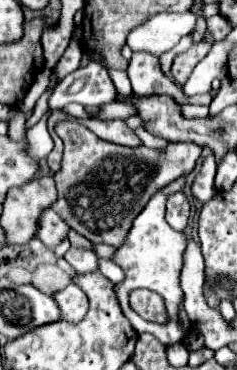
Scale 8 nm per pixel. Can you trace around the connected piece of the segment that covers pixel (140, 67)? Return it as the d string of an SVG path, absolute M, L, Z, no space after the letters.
M135 53L131 57L127 75L131 79L135 95L141 95L141 97L143 95L169 95L169 97L173 97L180 104L209 105L211 103L209 93L185 97L182 87L177 87L163 73L157 75L157 67L159 67L159 59L153 59L153 55Z

